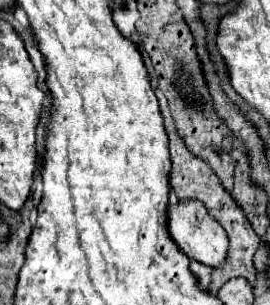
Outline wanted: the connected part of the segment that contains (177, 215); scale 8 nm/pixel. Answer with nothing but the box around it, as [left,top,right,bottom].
[166,200,228,266]

